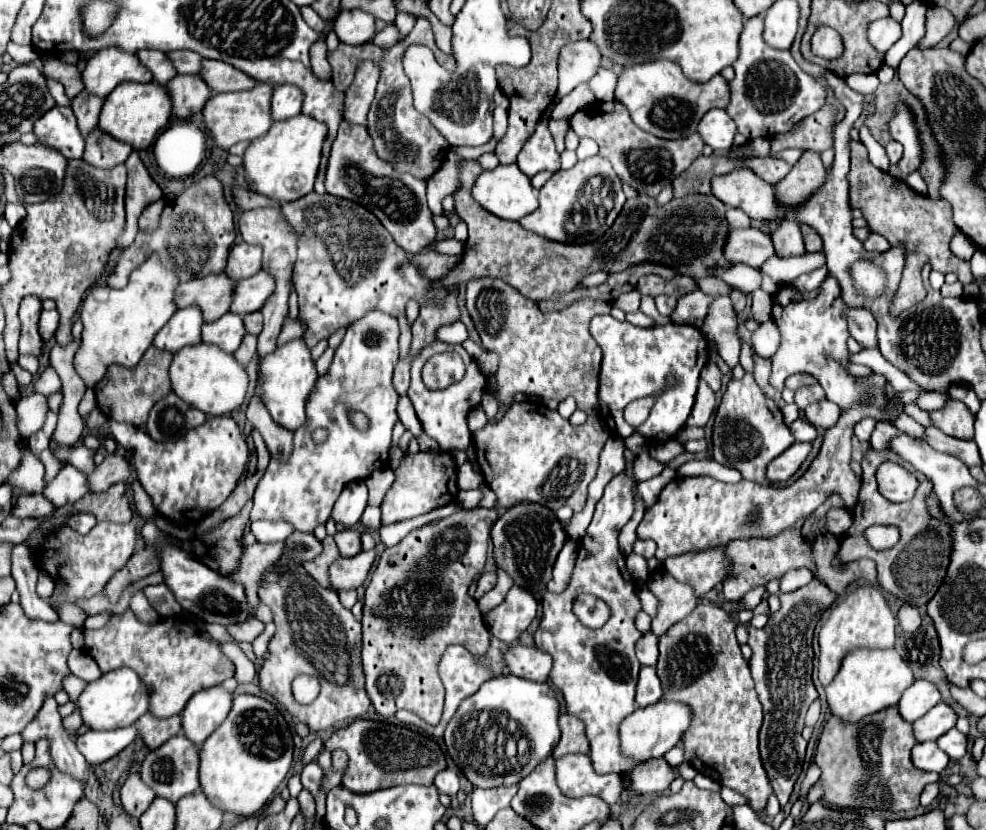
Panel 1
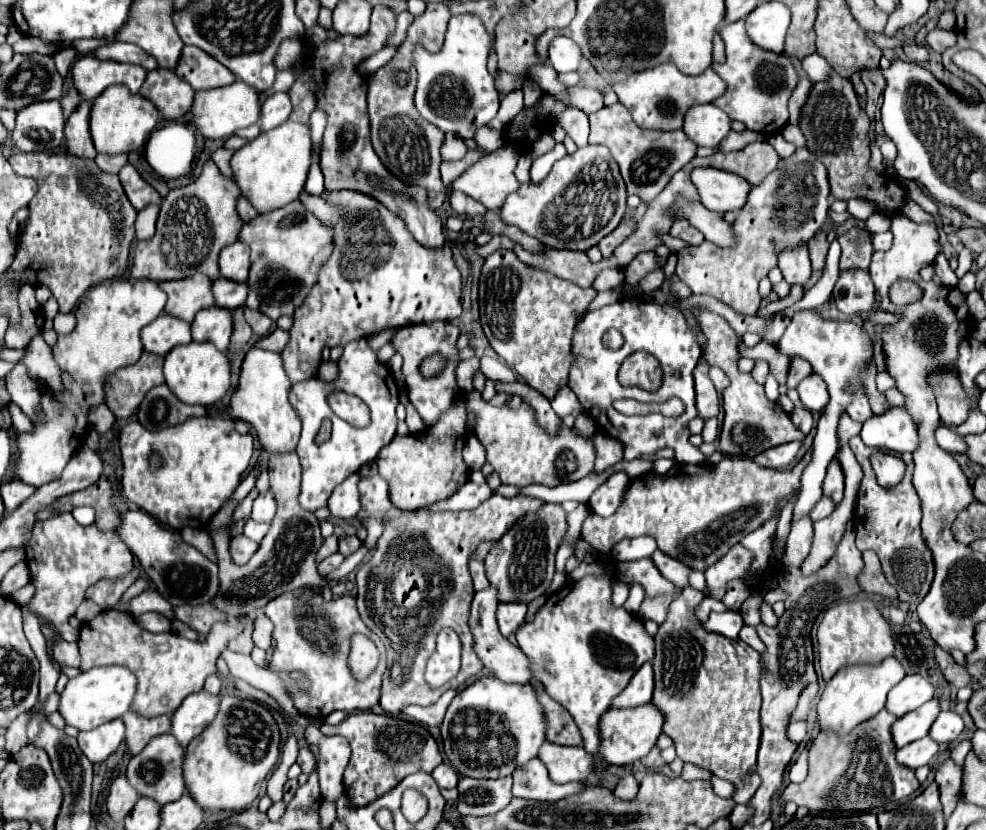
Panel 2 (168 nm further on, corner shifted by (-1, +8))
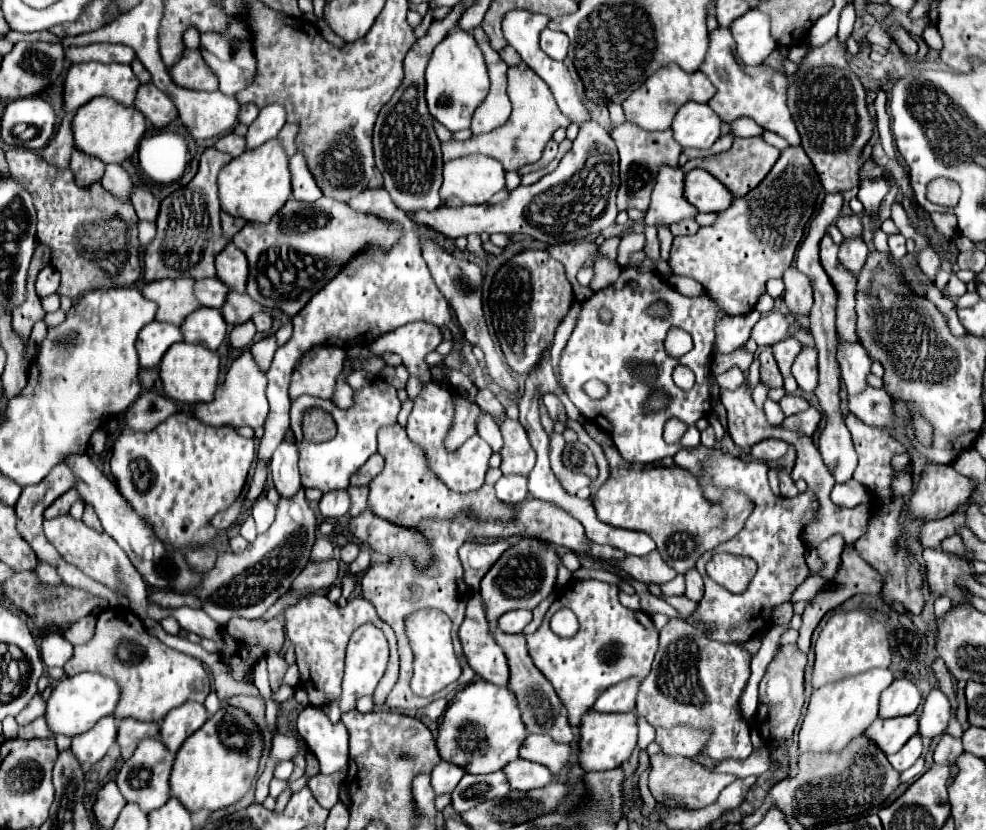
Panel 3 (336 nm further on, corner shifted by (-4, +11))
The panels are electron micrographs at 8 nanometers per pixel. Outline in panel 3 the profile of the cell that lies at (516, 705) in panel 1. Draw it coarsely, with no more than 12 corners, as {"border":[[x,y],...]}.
{"border":[[478,679],[438,723],[444,761],[494,773],[526,735],[516,697]]}

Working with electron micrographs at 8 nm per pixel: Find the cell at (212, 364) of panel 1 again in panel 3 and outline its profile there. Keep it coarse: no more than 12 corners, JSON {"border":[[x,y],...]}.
{"border":[[172,345],[160,361],[166,397],[212,401],[220,357],[202,345]]}

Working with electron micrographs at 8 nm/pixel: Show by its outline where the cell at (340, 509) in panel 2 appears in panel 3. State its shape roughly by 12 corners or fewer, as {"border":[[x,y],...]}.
{"border":[[346,491],[324,493],[318,509],[322,517],[342,517],[348,513]]}

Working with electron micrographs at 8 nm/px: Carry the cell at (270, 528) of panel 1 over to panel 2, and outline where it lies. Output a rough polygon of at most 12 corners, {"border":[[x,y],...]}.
{"border":[[247,520],[243,534],[261,542],[269,524]]}

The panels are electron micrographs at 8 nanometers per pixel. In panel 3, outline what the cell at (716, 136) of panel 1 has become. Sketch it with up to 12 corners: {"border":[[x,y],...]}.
{"border":[[688,101],[672,133],[682,147],[708,149],[720,135],[720,117]]}

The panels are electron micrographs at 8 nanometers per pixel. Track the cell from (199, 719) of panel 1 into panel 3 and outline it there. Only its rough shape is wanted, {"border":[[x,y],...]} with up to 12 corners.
{"border":[[184,703],[160,723],[160,741],[176,753],[206,723],[202,703]]}

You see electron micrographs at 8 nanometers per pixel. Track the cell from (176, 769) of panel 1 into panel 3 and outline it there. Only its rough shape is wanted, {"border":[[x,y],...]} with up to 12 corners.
{"border":[[144,739],[116,775],[144,813],[170,799],[174,755]]}

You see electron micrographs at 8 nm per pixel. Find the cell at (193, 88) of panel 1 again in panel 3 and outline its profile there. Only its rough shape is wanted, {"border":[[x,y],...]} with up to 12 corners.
{"border":[[152,83],[140,85],[134,107],[164,129],[178,117],[168,95]]}

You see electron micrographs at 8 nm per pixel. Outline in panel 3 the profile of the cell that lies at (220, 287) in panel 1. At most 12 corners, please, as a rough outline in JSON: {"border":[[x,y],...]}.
{"border":[[194,279],[146,283],[142,295],[158,303],[158,321],[180,325],[200,307]]}

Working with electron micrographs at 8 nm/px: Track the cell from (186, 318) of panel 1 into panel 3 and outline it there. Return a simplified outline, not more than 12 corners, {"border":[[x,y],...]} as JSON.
{"border":[[152,321],[136,341],[140,367],[154,369],[182,341],[176,325]]}

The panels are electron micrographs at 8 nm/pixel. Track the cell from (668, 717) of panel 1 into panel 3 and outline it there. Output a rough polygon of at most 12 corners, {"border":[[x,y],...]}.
{"border":[[588,711],[578,763],[608,771],[636,747],[634,713]]}

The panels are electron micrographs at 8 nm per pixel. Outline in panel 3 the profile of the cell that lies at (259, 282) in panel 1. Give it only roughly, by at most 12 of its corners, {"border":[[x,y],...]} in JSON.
{"border":[[216,277],[196,281],[202,307],[220,309],[230,289]]}

